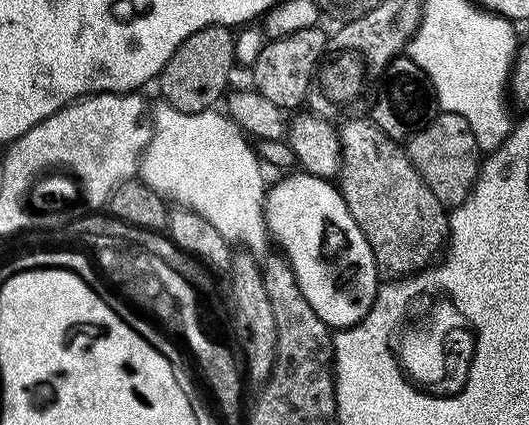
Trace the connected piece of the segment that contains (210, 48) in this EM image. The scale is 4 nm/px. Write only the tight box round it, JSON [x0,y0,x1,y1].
[157,26,235,114]

